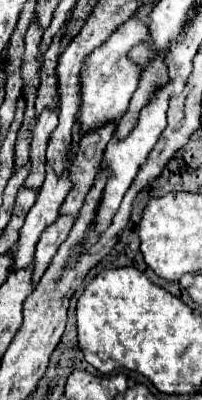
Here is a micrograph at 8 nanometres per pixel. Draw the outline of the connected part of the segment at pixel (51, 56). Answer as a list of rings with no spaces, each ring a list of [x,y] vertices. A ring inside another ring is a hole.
[[[64,31],[50,43],[48,51],[42,57],[42,69],[40,69],[40,85],[36,95],[36,111],[42,109],[58,109],[58,93],[56,93],[56,65],[58,65],[58,41],[64,35]]]

